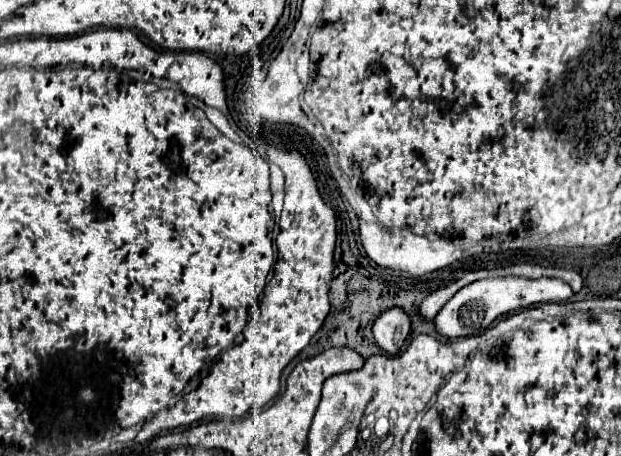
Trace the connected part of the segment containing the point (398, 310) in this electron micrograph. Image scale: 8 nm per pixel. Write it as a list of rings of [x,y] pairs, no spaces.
[[[394,305],[378,315],[372,331],[380,349],[388,355],[396,355],[410,333],[410,315],[402,307]]]

